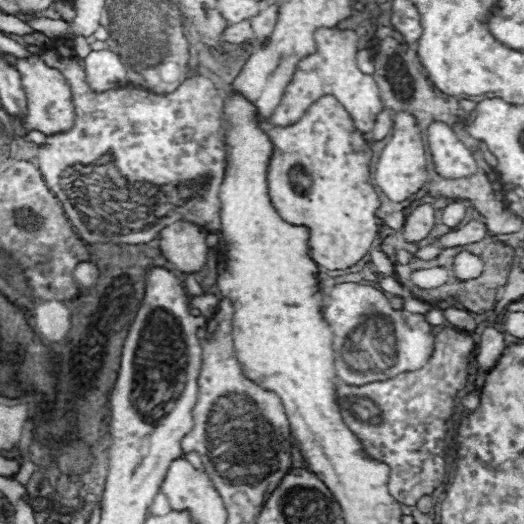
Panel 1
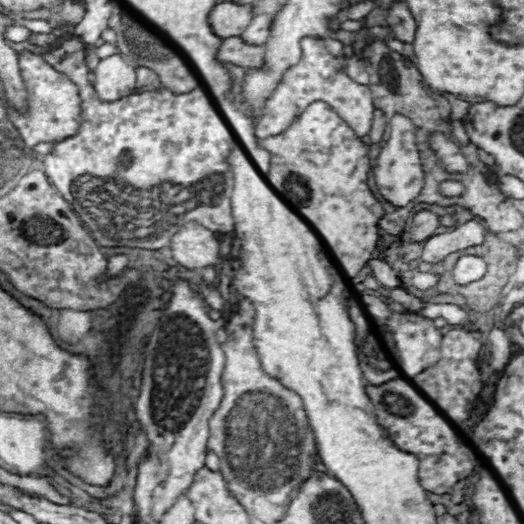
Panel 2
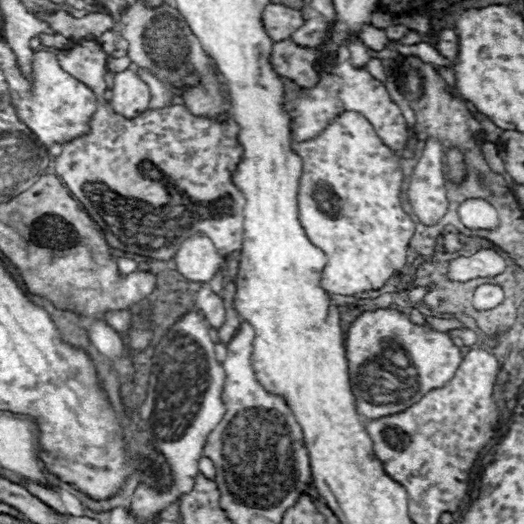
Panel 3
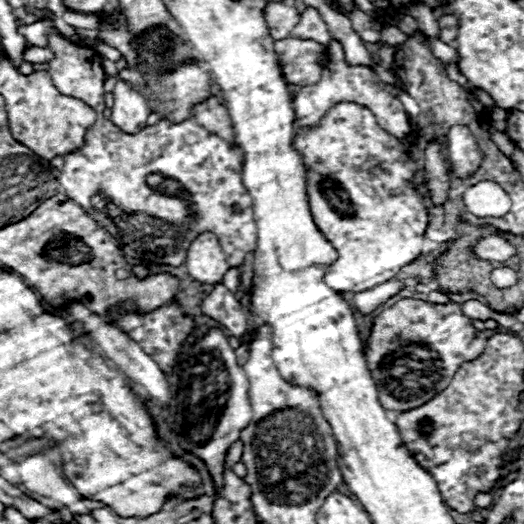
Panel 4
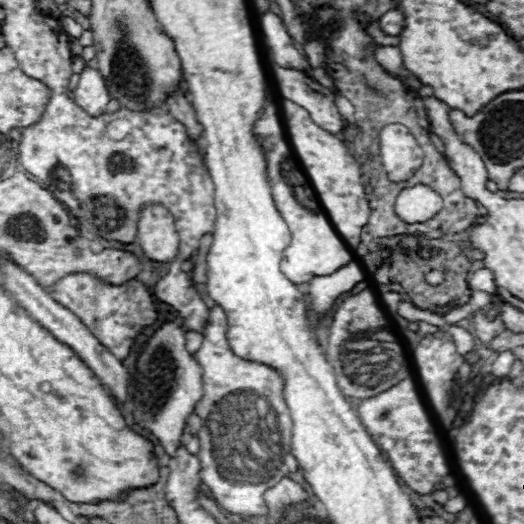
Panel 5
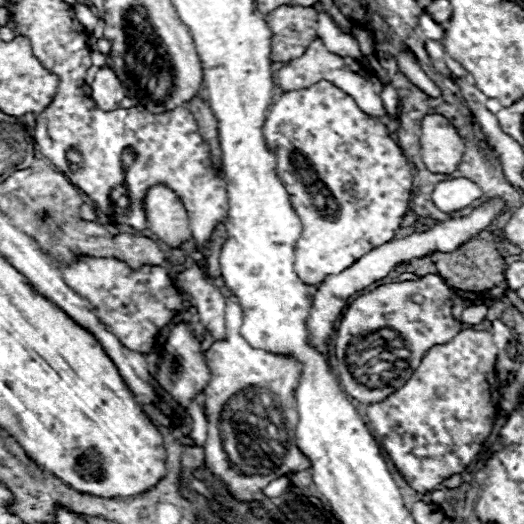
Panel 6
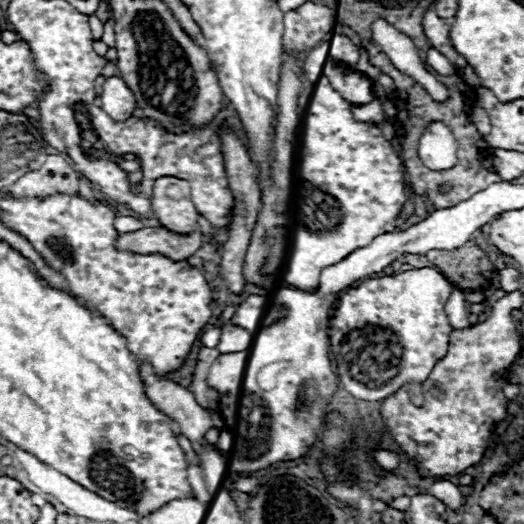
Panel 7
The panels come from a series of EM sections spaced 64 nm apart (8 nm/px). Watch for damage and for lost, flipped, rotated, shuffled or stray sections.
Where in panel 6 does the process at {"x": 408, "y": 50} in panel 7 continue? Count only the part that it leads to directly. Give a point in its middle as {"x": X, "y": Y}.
{"x": 408, "y": 64}

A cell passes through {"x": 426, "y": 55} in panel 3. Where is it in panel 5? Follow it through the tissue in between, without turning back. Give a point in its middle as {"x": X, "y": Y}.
{"x": 390, "y": 57}

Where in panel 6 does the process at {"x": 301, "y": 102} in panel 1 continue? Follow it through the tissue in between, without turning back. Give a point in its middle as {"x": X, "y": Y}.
{"x": 317, "y": 64}

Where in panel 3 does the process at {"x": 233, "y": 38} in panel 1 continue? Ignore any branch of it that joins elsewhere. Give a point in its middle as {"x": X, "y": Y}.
{"x": 293, "y": 62}

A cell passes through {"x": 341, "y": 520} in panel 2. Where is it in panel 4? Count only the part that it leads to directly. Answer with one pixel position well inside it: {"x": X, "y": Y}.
{"x": 340, "y": 516}

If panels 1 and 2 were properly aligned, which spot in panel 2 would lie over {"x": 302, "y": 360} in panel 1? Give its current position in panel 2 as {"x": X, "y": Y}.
{"x": 323, "y": 356}

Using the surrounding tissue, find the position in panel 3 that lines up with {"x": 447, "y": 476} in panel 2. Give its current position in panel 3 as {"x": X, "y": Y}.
{"x": 432, "y": 512}

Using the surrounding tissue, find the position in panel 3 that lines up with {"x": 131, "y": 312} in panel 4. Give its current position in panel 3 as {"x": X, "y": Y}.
{"x": 115, "y": 300}

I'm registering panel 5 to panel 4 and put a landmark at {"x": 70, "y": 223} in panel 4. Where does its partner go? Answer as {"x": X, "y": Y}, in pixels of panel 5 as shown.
{"x": 26, "y": 202}

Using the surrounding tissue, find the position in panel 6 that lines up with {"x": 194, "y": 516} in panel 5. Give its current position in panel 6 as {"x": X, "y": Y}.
{"x": 198, "y": 510}

